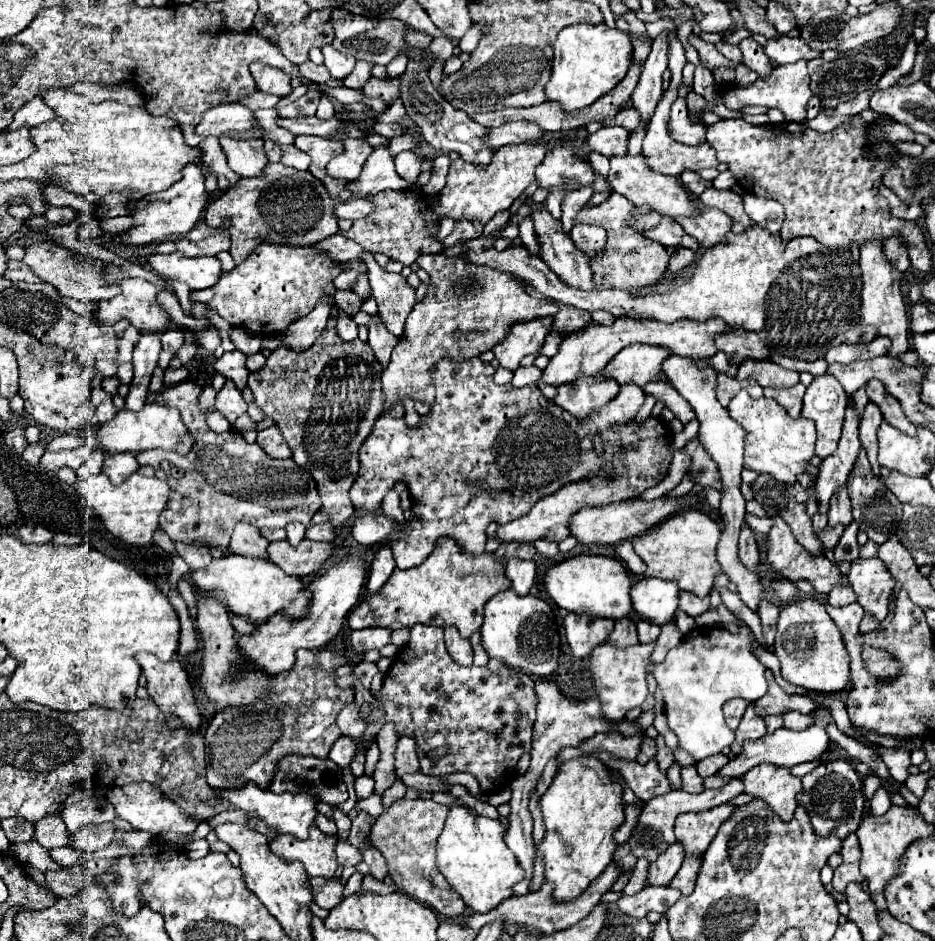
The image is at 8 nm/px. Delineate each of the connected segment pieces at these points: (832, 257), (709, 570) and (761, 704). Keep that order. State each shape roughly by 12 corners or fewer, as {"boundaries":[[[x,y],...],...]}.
{"boundaries":[[[754,226],[668,292],[566,286],[526,246],[468,260],[615,318],[708,320],[818,360],[868,344],[846,248]],[[680,510],[632,540],[644,576],[708,596],[720,524]],[[772,672],[768,692],[754,702],[758,716],[810,714],[818,704],[806,696],[786,694]]]}

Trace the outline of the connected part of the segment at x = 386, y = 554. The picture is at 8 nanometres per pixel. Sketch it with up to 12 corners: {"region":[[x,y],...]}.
{"region":[[388,544],[374,552],[366,588],[378,592],[396,568]]}

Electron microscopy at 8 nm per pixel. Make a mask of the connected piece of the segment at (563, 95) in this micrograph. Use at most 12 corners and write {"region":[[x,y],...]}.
{"region":[[562,28],[548,100],[590,106],[626,76],[630,34]]}

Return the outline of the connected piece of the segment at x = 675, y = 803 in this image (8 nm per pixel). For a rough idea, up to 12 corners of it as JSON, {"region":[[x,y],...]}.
{"region":[[742,778],[718,790],[668,792],[646,802],[632,854],[654,862],[676,840],[676,816],[710,810],[744,792]]}

